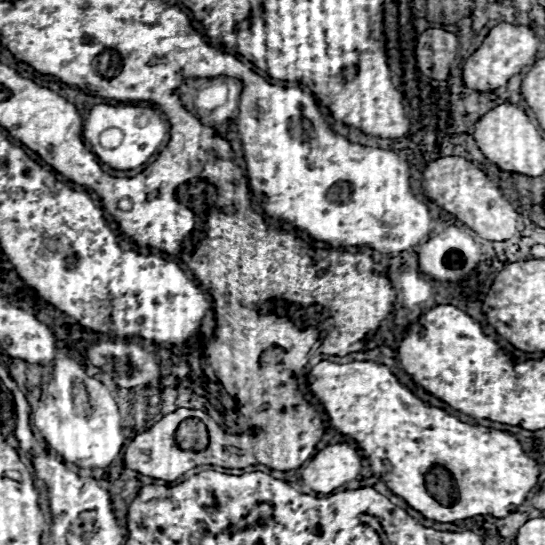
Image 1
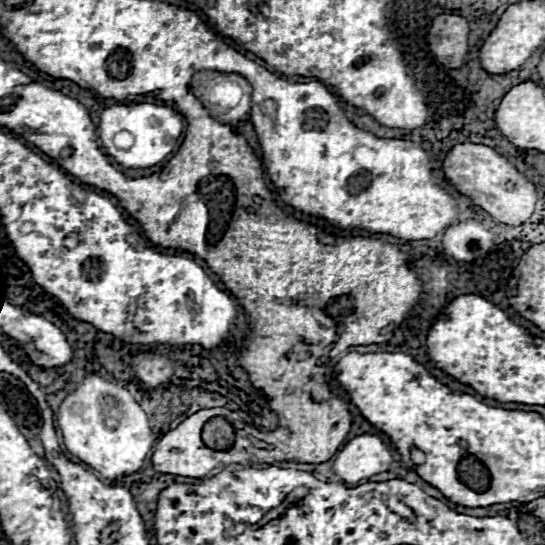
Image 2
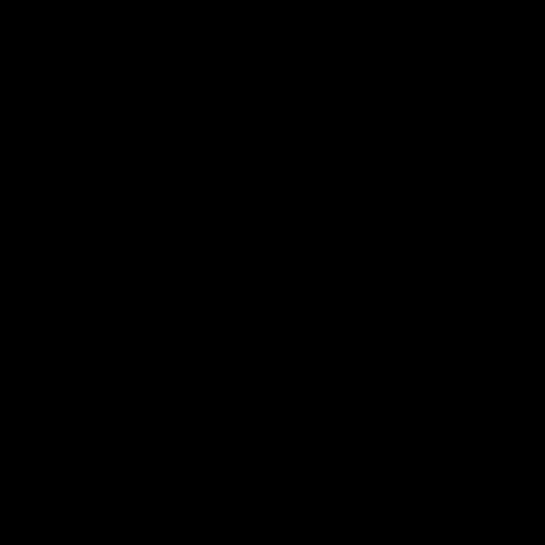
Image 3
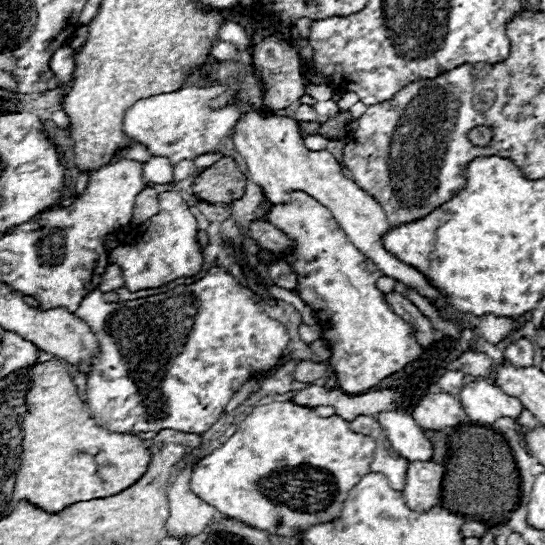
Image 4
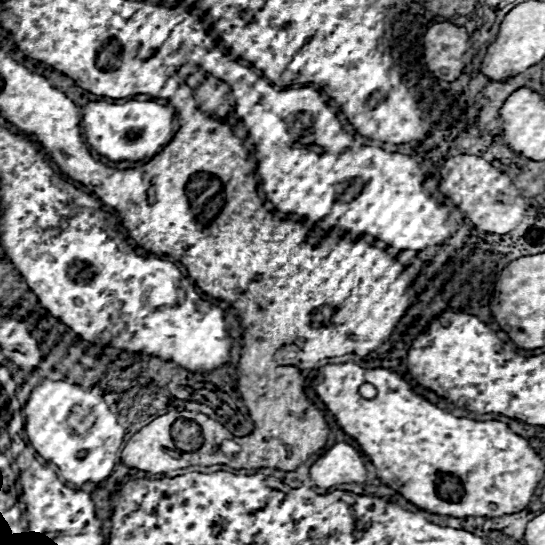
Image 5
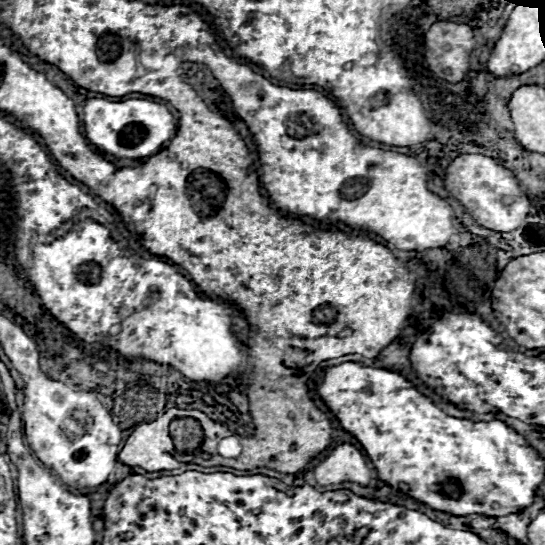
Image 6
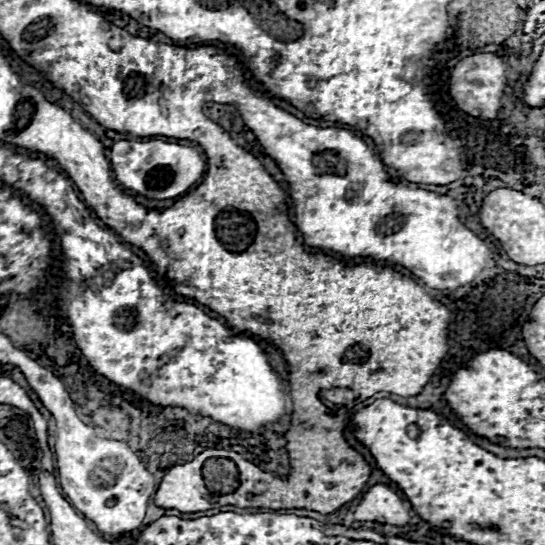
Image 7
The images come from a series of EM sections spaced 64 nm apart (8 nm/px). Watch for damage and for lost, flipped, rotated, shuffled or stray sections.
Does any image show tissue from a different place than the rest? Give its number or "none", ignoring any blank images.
4

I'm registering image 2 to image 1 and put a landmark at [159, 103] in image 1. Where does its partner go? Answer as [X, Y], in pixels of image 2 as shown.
[172, 103]

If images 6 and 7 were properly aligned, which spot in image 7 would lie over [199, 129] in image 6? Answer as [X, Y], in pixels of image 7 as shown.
[227, 171]

